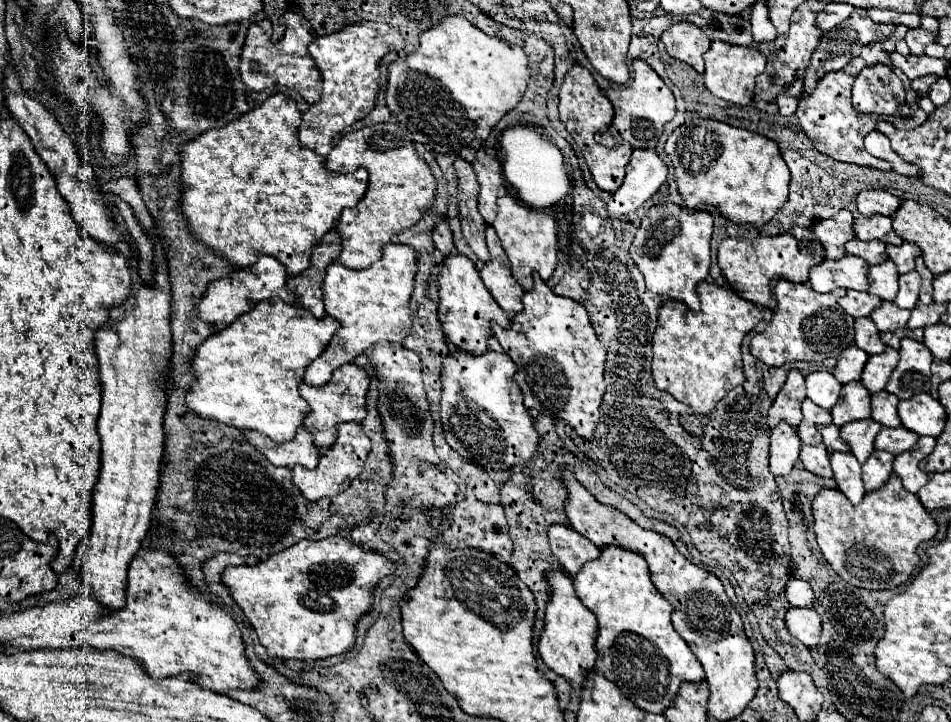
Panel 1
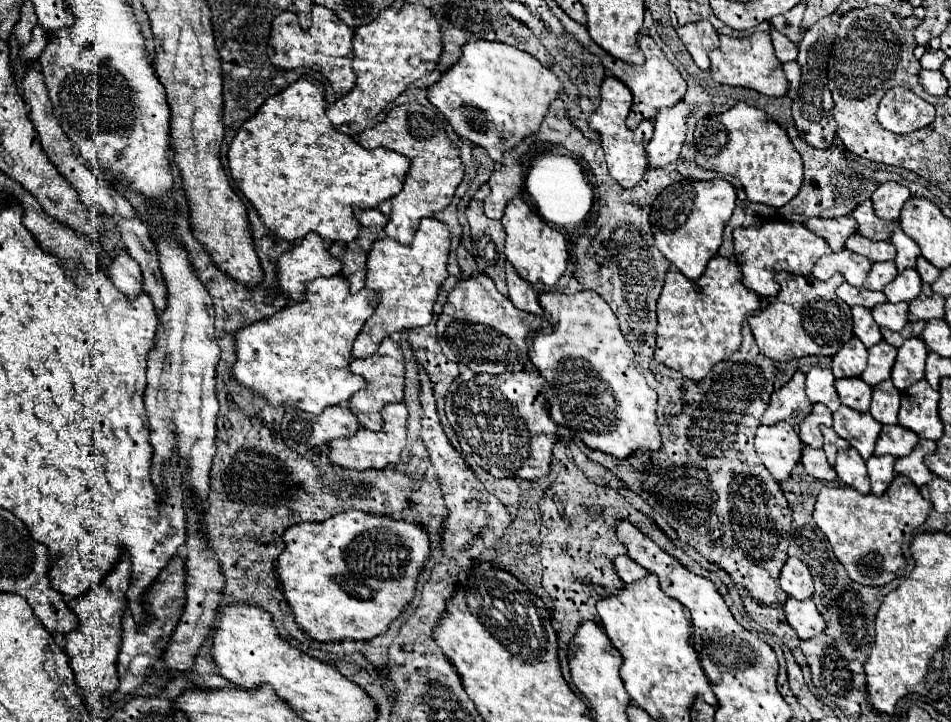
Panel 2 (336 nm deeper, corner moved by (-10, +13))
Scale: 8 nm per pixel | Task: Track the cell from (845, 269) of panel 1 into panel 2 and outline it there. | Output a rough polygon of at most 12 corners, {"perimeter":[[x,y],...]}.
{"perimeter":[[852,250],[822,256],[812,270],[818,280],[840,272],[862,286],[870,260]]}

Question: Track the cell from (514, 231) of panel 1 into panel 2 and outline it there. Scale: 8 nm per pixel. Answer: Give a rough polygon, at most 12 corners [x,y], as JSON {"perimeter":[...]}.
{"perimeter":[[522,196],[506,204],[504,252],[526,282],[552,288],[568,244]]}

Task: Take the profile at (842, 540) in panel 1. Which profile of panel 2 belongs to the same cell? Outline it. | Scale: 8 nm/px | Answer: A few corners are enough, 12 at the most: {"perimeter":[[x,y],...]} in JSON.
{"perimeter":[[910,478],[882,496],[822,488],[814,520],[854,582],[906,568],[932,504]]}

